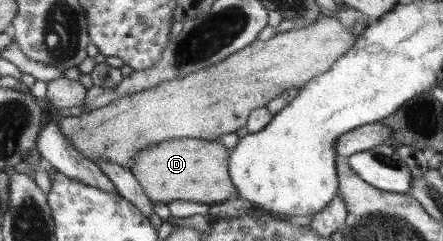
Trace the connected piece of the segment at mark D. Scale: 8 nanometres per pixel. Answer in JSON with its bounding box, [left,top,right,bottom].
[130,139,237,206]

